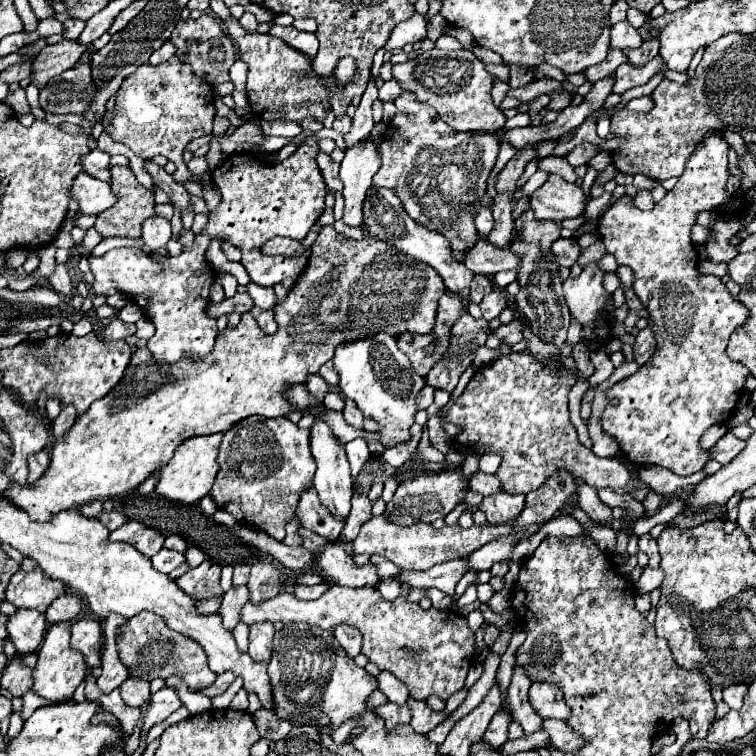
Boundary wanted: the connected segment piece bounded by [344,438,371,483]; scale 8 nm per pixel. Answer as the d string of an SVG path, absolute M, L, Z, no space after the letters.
M357 438L344 445L347 459L350 464L352 481L355 483L359 471L370 458L367 442L363 438Z

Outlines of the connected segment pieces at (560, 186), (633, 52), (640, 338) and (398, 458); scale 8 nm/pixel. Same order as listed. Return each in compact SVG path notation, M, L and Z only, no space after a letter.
M551 173L531 195L531 207L539 221L563 221L583 215L589 199L591 195L585 195L581 185L567 183L563 177Z
M649 29L649 37L651 37L651 39L643 41L643 45L641 45L641 47L623 51L623 53L627 55L629 63L633 63L633 65L641 65L641 63L647 63L651 57L655 57L655 55L657 55L657 51L659 51L659 39L657 39L655 29Z
M645 327L639 331L637 335L637 341L633 345L633 359L643 365L649 361L649 357L655 353L655 347L657 347L657 341L655 341L655 335L653 335L653 329L651 327Z
M413 424L410 428L411 440L406 444L386 449L382 457L394 468L400 468L405 462L409 461L416 451L417 445L421 440L424 426Z

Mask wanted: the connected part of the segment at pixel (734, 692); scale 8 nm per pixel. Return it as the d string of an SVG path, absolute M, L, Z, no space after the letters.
M731 685L731 687L723 689L723 701L725 701L731 709L741 709L747 691L749 691L747 685Z

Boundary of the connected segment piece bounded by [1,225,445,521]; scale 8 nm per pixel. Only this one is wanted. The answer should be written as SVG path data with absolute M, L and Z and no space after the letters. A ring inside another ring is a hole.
M333 225L319 231L305 271L299 275L287 299L277 303L277 333L263 333L255 319L249 313L243 313L241 323L217 337L213 351L201 361L191 359L191 363L167 367L165 363L155 363L149 349L135 349L119 387L95 401L69 429L67 437L59 441L59 447L55 445L51 449L51 467L47 469L47 475L43 475L43 479L35 485L9 487L7 491L1 491L1 495L7 495L7 499L11 499L17 507L23 507L23 511L27 511L27 515L35 521L51 519L51 515L57 515L59 511L79 507L89 501L123 495L165 465L175 447L193 435L227 431L227 427L249 415L283 417L293 411L291 403L283 397L285 385L305 383L309 373L317 373L319 367L333 357L335 347L343 339L359 339L359 335L371 335L375 331L387 331L393 337L403 331L431 333L435 307L439 295L445 291L443 279L439 279L437 271L427 267L427 263L407 259L401 251L391 251L387 243L371 239L371 235L367 235L367 227L361 225L361 229L365 231L363 241L341 237ZM335 303L339 303L339 311L331 311Z

